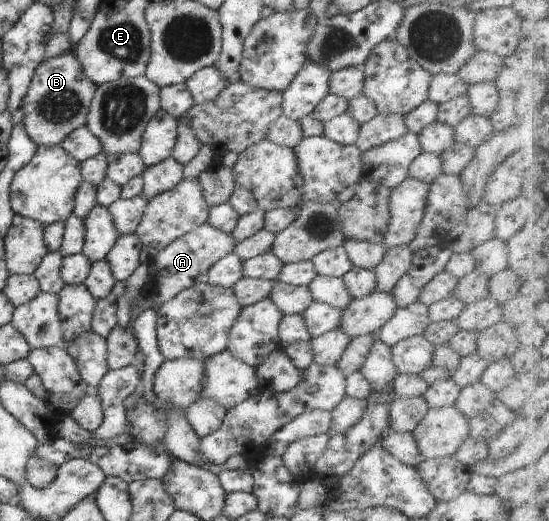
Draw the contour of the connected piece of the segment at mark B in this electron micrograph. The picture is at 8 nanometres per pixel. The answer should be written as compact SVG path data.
M75 53L43 60L34 72L29 92L19 109L24 113L26 133L38 146L60 145L74 130L87 124L90 104L98 86L83 72Z

